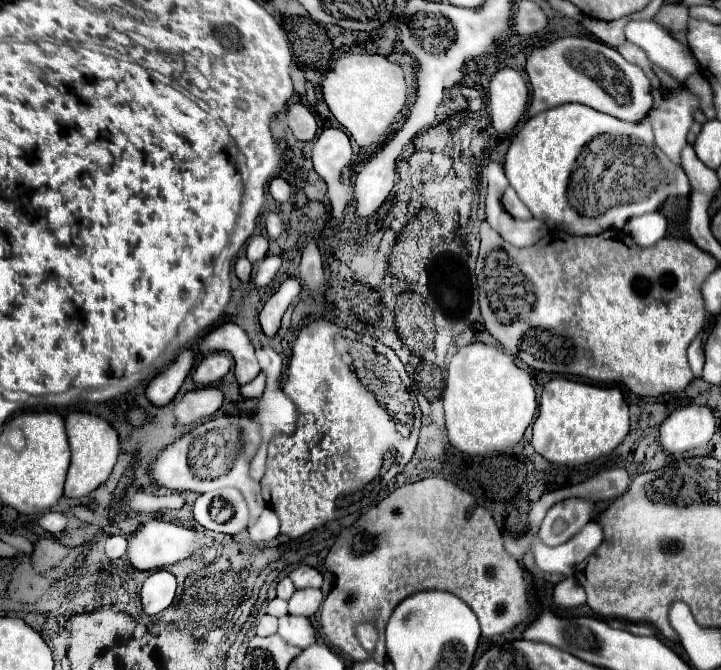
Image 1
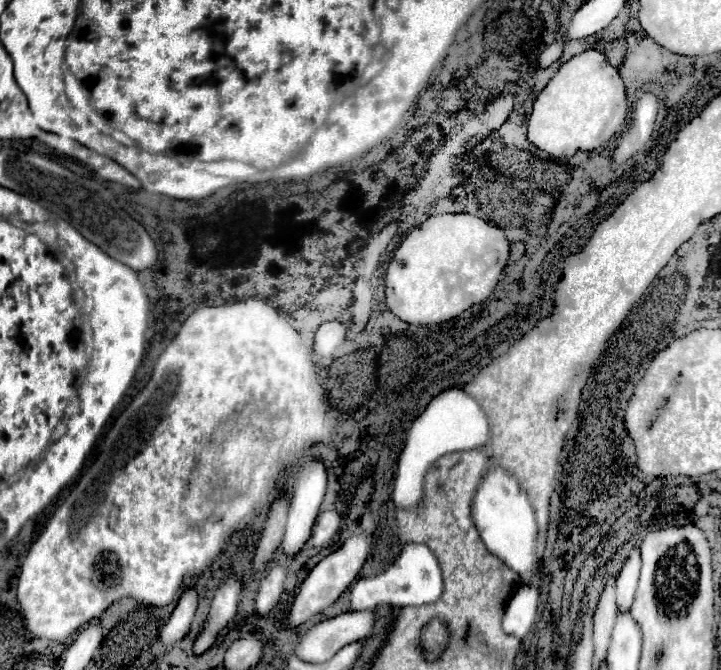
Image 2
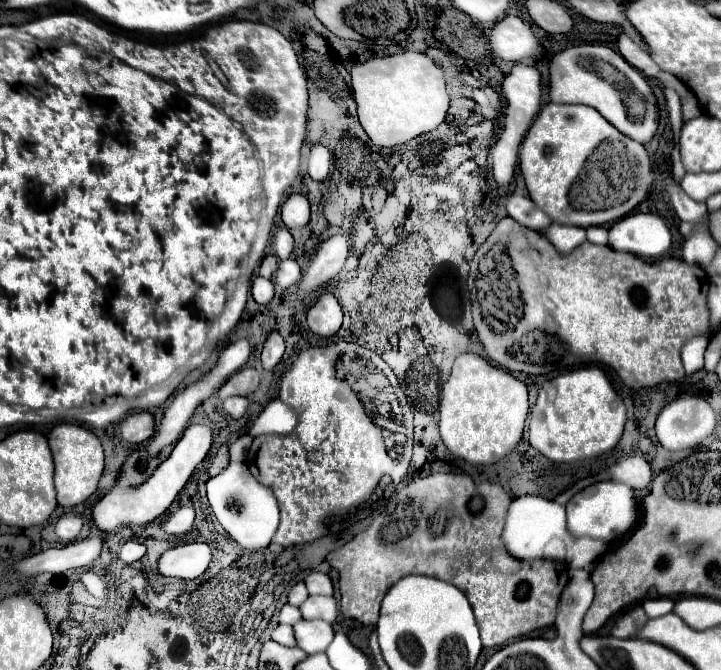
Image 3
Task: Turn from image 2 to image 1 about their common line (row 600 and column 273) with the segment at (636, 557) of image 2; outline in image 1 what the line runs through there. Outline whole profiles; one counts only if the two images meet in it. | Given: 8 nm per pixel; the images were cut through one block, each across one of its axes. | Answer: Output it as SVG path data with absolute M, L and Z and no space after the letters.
M264 614L258 618L258 622L256 622L258 636L268 636L268 634L274 634L276 630L278 630L278 618L274 618L270 614Z

